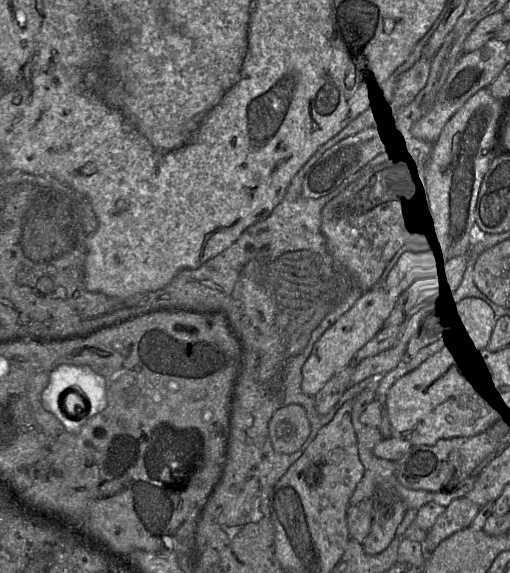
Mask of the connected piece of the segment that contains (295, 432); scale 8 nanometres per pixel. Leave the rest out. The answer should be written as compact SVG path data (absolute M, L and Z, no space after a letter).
M299 404L278 409L271 416L268 427L274 449L284 454L300 449L311 433L307 412Z

